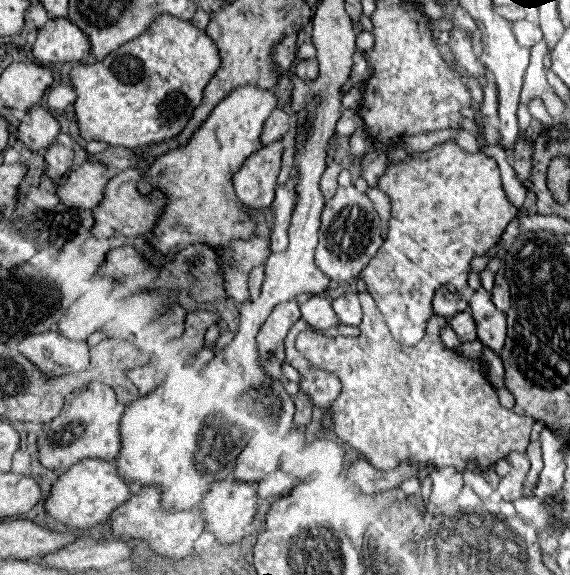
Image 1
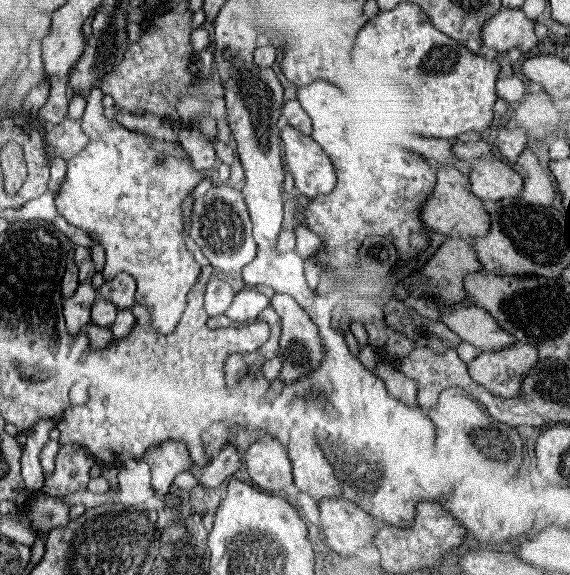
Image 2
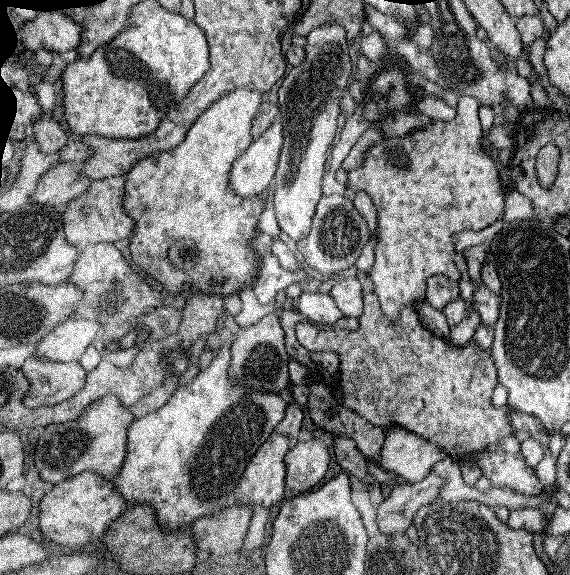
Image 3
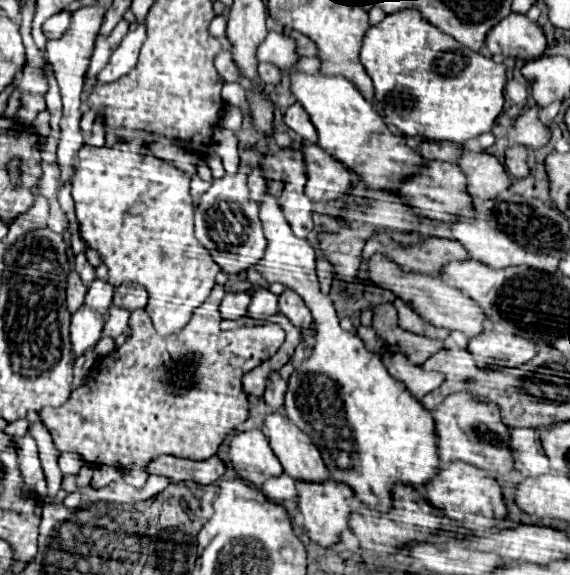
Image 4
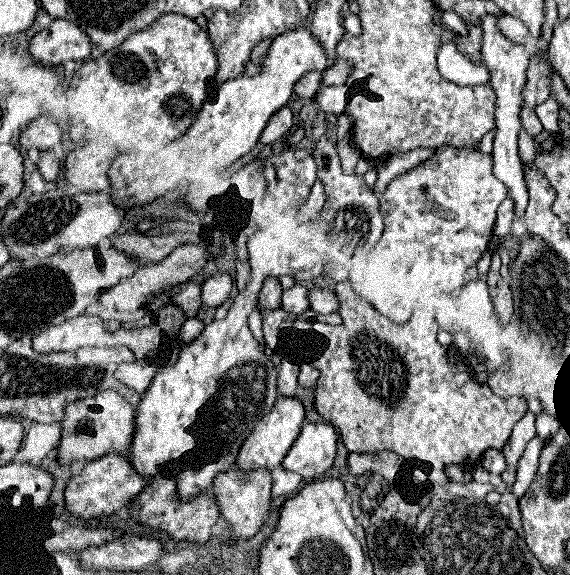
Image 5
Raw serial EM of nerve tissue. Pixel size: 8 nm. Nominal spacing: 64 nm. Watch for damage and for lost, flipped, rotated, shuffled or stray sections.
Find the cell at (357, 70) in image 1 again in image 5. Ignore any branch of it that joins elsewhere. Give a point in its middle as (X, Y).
(336, 74)

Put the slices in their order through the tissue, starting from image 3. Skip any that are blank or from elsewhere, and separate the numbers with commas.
3, 2, 1, 4, 5

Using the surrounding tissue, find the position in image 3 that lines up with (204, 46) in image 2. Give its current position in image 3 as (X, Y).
(357, 48)

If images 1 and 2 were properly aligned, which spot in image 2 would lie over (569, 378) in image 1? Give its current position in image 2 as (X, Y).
(17, 371)

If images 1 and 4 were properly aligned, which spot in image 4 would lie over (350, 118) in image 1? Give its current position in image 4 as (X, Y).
(228, 111)

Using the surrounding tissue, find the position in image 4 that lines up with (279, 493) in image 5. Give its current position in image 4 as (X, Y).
(284, 497)

